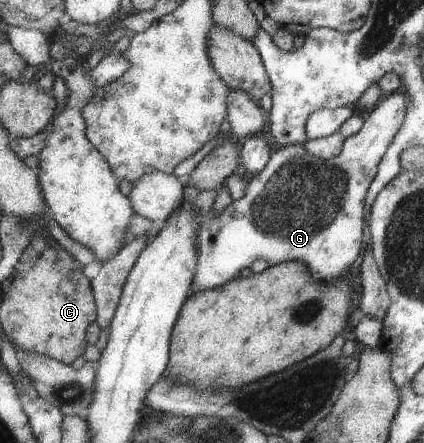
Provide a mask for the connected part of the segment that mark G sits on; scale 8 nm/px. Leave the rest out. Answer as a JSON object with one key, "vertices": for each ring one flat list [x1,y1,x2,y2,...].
{"vertices":[[402,88,396,89,386,97,382,97,380,101,363,116,363,124,356,133,344,138,340,151,331,158,321,160,304,151,304,143,293,143,282,146,271,153,270,159,264,164,264,167,255,175,247,178,248,183,242,197,232,200,225,209,220,212,220,215,209,214,204,221,199,225,198,232,196,232,195,245,198,247,198,263,195,267,194,283,195,291,205,290,218,287,226,284,228,280,239,275,239,271,260,258,264,258,269,265,274,265,280,262,287,262,288,260,298,260,308,268,312,280,315,282,327,282,332,284,338,278,348,275,350,265,354,263,358,251,360,251,360,241,362,241,362,227,364,227,364,219,362,219,362,199,365,199,367,189,371,185,371,181,375,179,376,165,379,165,380,157,383,157,384,152,387,151,391,145,391,141,395,137,395,133,399,131,400,125,403,124,407,113,407,97]]}

